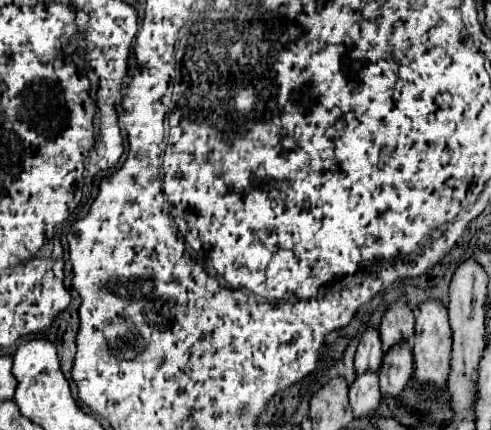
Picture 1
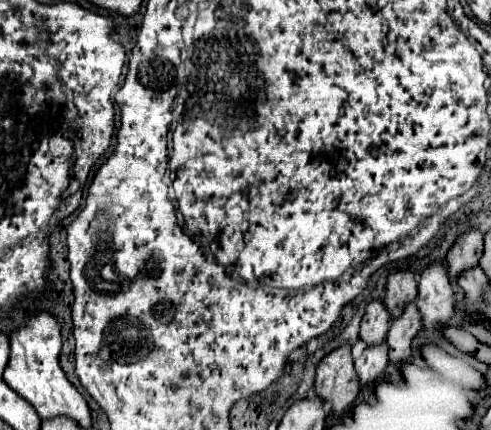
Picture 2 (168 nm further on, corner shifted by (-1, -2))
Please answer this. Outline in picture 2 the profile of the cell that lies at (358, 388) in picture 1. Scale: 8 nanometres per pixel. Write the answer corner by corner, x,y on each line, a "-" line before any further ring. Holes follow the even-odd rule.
380,344
380,346
368,346
362,356
354,362
358,378
360,378
360,386
368,386
372,384
376,378
382,376
382,372
388,366
388,346

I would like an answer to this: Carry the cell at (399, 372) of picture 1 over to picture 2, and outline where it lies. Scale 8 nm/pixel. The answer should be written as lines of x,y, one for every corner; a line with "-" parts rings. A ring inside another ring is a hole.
412,302
406,306
400,318
392,320
392,326
388,330
386,344
390,348
388,350
390,364
402,364
406,362
406,358
412,356
412,340
420,328
422,328
422,320
420,320
416,304

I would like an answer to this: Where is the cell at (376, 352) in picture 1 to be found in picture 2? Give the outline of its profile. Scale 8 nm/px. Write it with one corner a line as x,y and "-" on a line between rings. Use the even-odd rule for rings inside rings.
380,300
368,304
362,326
360,326
360,340
366,342
366,346
380,346
386,340
390,328
390,314
382,306

